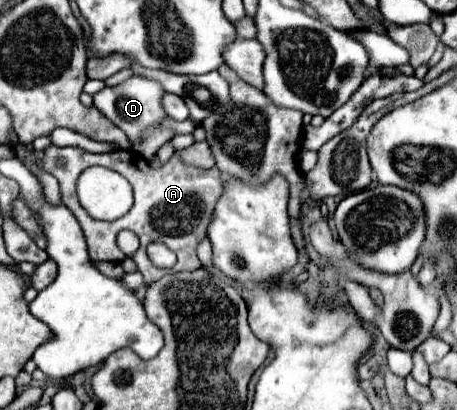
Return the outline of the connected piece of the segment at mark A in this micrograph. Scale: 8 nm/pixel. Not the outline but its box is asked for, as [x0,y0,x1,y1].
[43,145,223,283]

